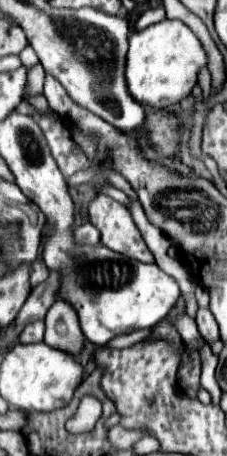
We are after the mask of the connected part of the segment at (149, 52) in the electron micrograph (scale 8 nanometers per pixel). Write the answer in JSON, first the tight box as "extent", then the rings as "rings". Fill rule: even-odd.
{"extent":[126,20,208,108],"rings":[[[162,20],[130,36],[126,80],[130,94],[154,108],[168,108],[188,98],[198,84],[198,72],[208,64],[206,50],[196,34],[180,20]]]}

